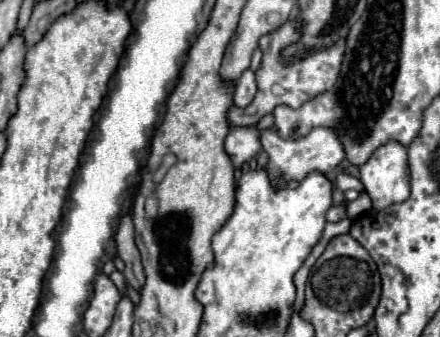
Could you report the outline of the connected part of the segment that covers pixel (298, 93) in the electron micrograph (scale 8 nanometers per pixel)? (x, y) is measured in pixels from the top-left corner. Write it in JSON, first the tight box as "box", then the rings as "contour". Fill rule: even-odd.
{"box":[228,21,344,129],"contour":[[[288,21],[278,31],[274,31],[274,33],[270,33],[270,35],[260,39],[260,49],[262,49],[264,57],[262,57],[260,69],[256,71],[256,75],[258,75],[258,93],[256,93],[254,101],[248,107],[240,109],[240,107],[232,105],[228,109],[228,125],[230,125],[230,129],[254,127],[254,125],[258,125],[258,121],[264,115],[270,115],[278,105],[288,105],[288,107],[298,109],[310,97],[316,97],[318,93],[324,93],[326,89],[332,89],[332,85],[334,85],[334,81],[338,79],[338,73],[340,73],[344,41],[338,41],[334,45],[334,49],[314,53],[306,61],[298,61],[294,65],[284,67],[280,63],[280,49],[282,49],[282,45],[288,45],[290,41],[294,41],[294,37],[298,37],[298,25],[294,25],[294,21]]]}

